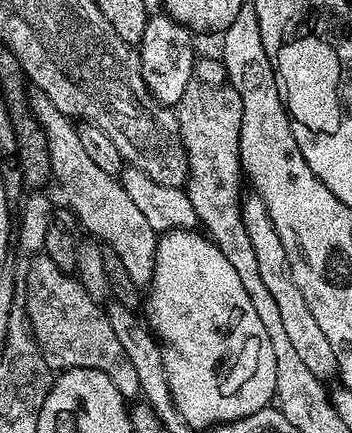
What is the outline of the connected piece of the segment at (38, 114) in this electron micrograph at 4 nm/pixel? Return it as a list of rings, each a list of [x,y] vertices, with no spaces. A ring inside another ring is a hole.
[[[39,91],[31,94],[30,104],[34,119],[38,119],[50,147],[52,181],[60,188],[60,193],[64,196],[63,204],[76,216],[79,228],[89,229],[92,232],[89,234],[95,240],[118,255],[118,259],[122,259],[122,267],[126,267],[135,285],[151,285],[158,240],[154,227],[150,227],[150,222],[142,216],[142,211],[138,211],[137,205],[130,200],[130,195],[126,195],[119,180],[113,174],[102,171],[102,167],[98,167],[94,159],[90,159],[90,154],[82,148],[78,139],[78,128],[73,118],[58,111],[58,107],[54,107],[54,103],[50,103],[50,99]]]

